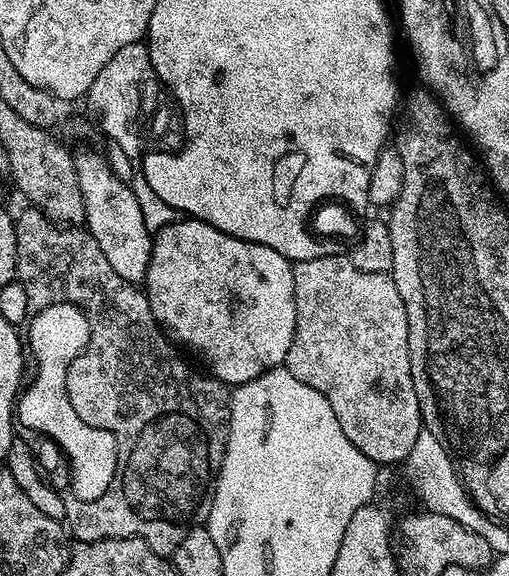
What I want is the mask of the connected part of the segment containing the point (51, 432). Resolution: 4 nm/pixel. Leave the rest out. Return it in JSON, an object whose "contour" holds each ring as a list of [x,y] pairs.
{"contour":[[[51,304],[30,317],[27,330],[25,340],[30,355],[31,352],[35,355],[35,377],[31,385],[29,380],[25,391],[18,397],[18,423],[20,420],[25,427],[35,432],[44,432],[49,439],[56,440],[63,447],[64,454],[71,459],[70,495],[81,502],[93,502],[93,498],[101,498],[101,494],[109,490],[109,482],[113,482],[119,459],[113,434],[109,430],[89,426],[89,422],[85,422],[77,410],[73,410],[65,386],[73,358],[77,358],[89,342],[89,322],[75,304]]]}

